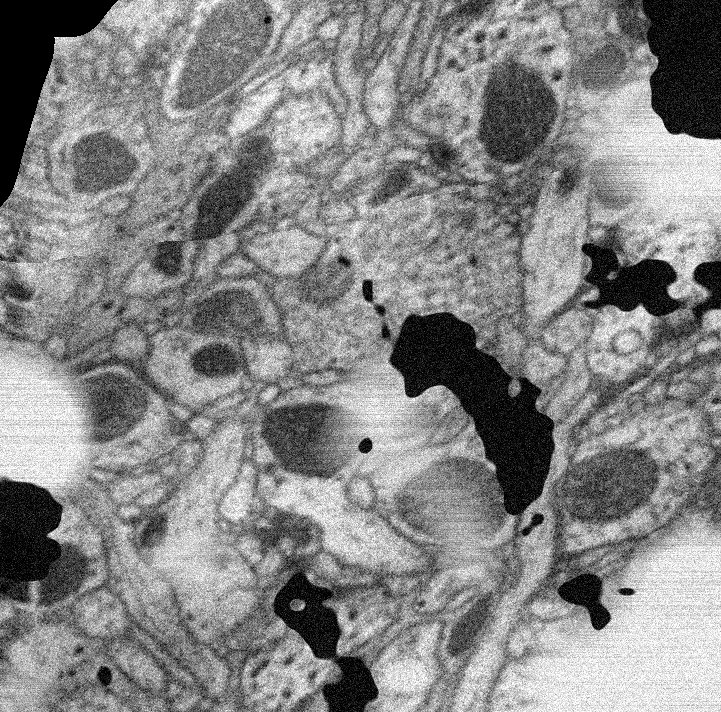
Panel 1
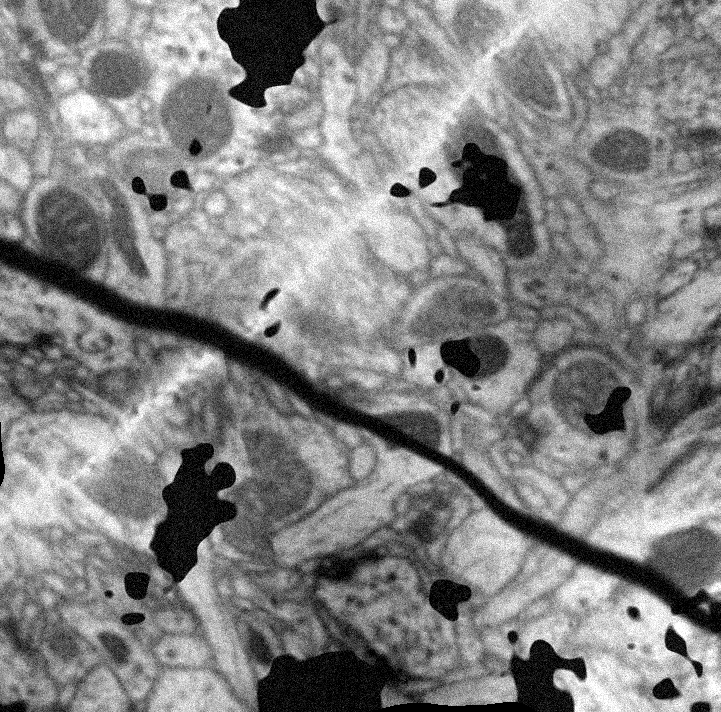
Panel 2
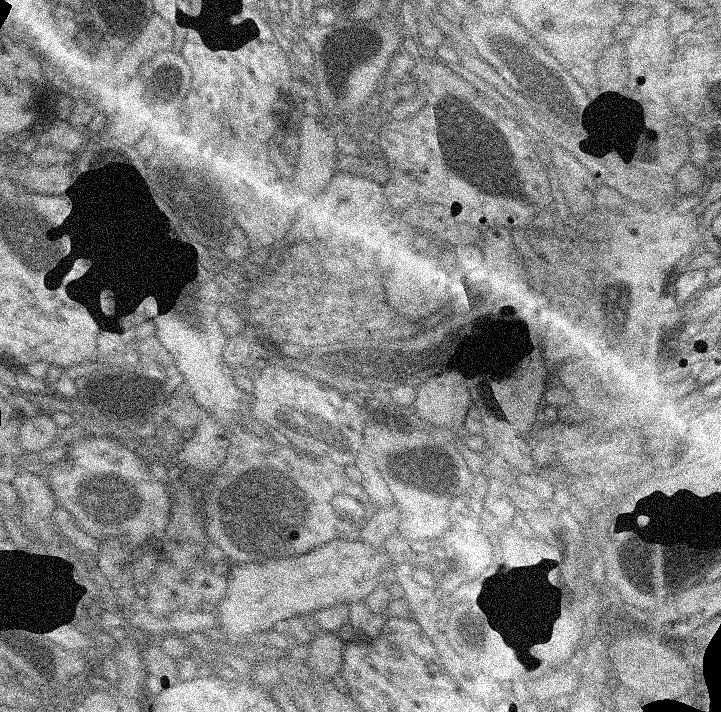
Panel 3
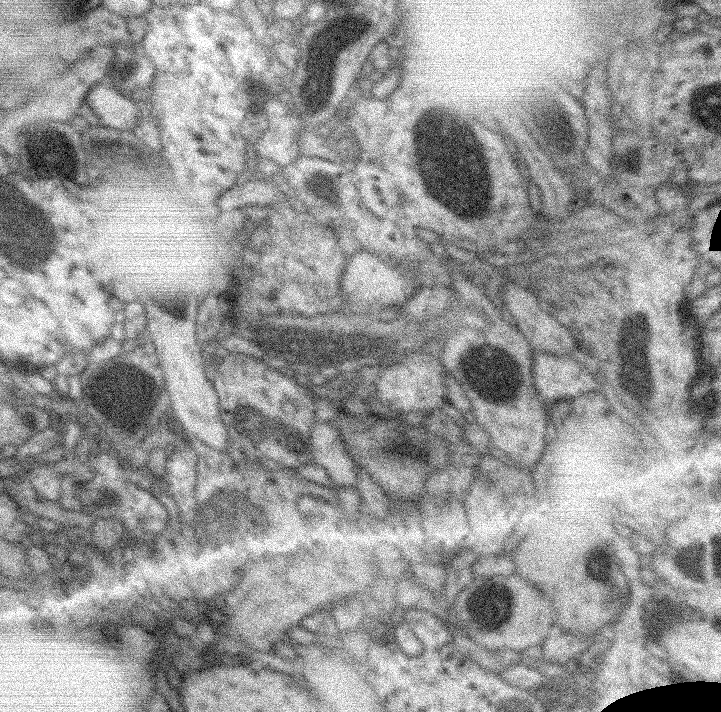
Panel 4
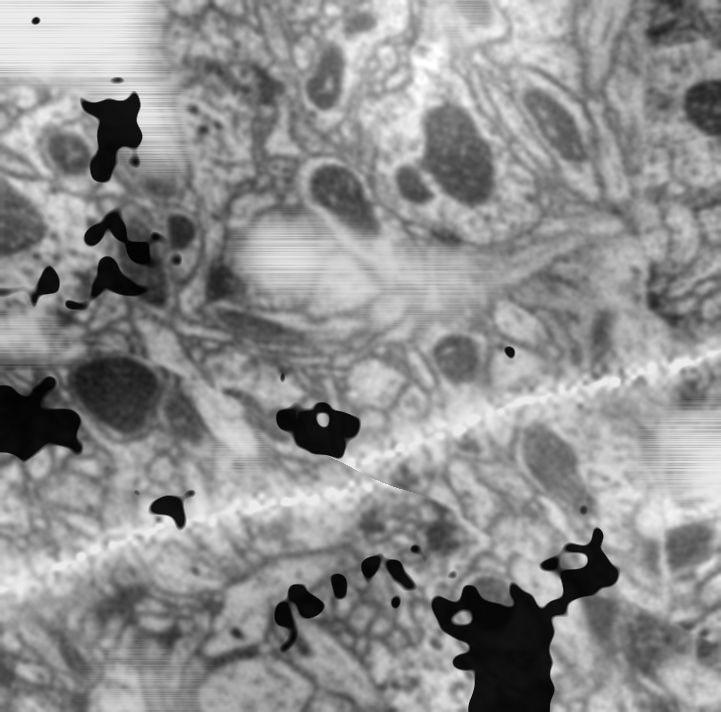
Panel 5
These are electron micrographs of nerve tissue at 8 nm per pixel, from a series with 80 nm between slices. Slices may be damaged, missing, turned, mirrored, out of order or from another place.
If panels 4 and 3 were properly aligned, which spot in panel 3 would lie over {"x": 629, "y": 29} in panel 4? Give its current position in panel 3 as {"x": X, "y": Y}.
{"x": 642, "y": 19}

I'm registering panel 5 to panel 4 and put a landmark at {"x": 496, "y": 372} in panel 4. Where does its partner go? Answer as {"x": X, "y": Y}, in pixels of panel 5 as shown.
{"x": 461, "y": 356}

